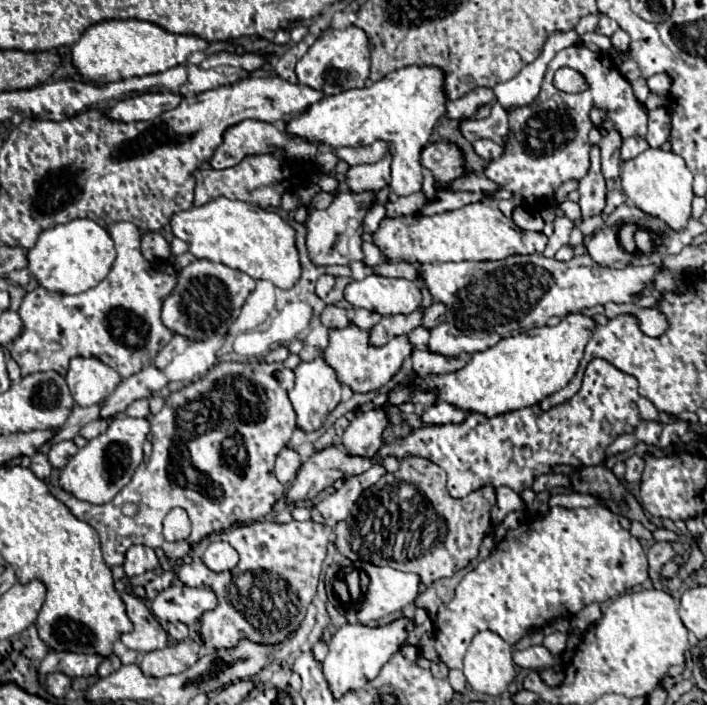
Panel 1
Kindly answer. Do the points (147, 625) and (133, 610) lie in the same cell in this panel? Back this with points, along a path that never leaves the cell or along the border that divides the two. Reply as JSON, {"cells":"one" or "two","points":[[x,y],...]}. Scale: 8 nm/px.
{"cells":"one","points":[[138,620]]}

